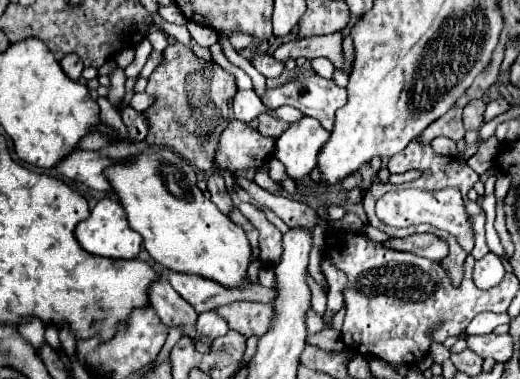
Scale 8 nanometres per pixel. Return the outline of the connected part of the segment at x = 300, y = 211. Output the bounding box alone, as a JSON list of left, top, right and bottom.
[236,178,328,286]

